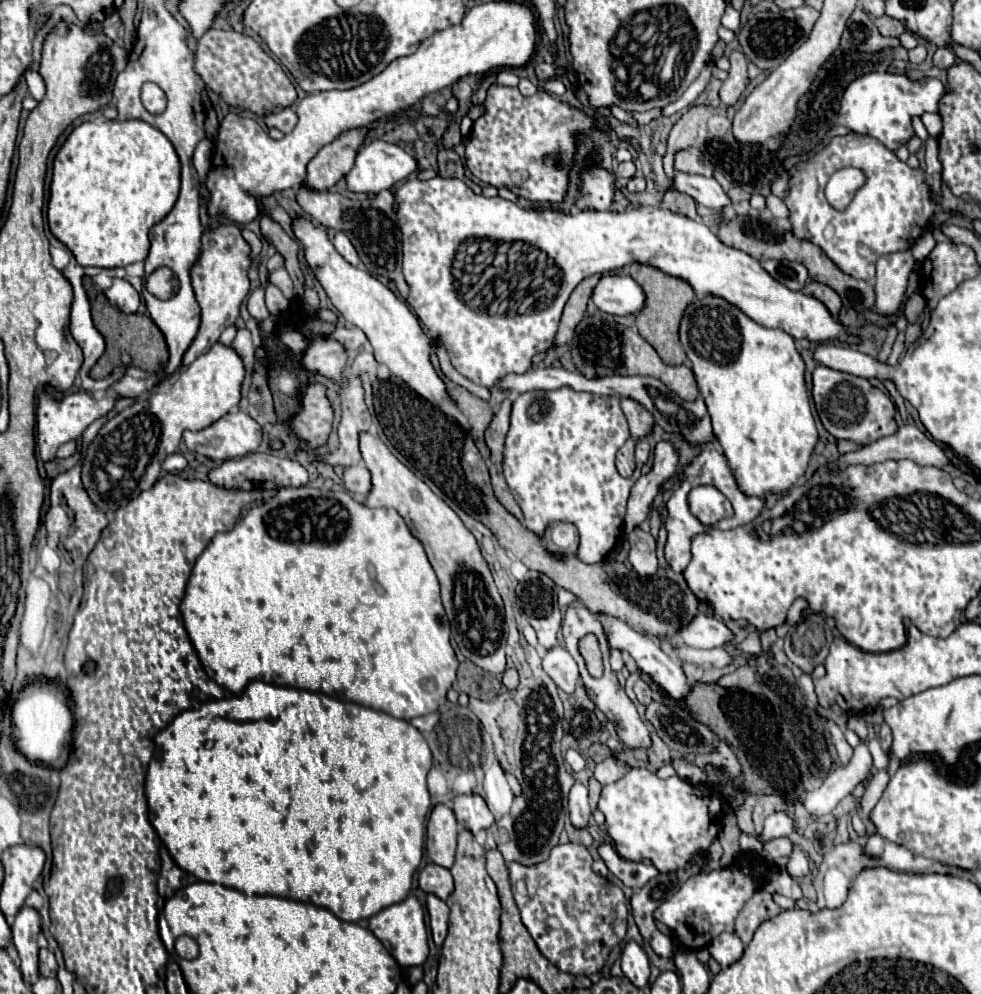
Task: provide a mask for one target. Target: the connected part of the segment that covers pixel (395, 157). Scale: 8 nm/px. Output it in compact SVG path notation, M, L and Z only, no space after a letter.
M378 139L378 141L372 141L372 143L368 143L366 147L362 147L358 151L354 169L346 175L346 181L348 181L350 191L356 191L356 193L368 193L368 191L370 193L380 193L382 189L392 189L398 183L406 181L418 169L420 169L418 161L410 153L406 153L402 147L398 147L394 143L386 143L386 141Z

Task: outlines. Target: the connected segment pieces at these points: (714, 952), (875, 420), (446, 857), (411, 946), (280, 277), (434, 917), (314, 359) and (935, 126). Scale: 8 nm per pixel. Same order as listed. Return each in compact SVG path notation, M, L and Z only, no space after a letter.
M720 933L716 939L712 939L708 951L720 963L720 967L728 967L742 957L744 943L736 933Z
M818 365L812 373L812 379L812 397L818 417L832 437L848 439L858 445L868 445L880 437L894 435L898 431L898 425L894 421L894 401L890 399L890 395L872 387L868 379L830 369L826 365Z
M436 805L428 819L428 835L426 835L426 853L432 863L450 869L456 853L456 835L458 823L446 805Z
M408 895L406 901L390 905L386 909L382 909L378 915L370 917L368 927L384 945L388 945L392 957L400 963L400 967L414 967L414 965L422 965L426 961L428 933L426 933L426 925L424 925L424 911L422 911L420 901L414 895Z
M284 267L278 269L276 273L272 273L272 275L270 275L270 281L272 281L274 285L278 285L278 288L283 291L283 294L288 299L293 297L293 281Z
M428 895L426 909L430 915L430 933L436 943L436 947L442 947L446 931L448 931L448 907L444 901L436 899L434 895Z
M314 337L304 355L304 367L322 373L330 379L340 379L346 365L346 351L340 343L328 337Z
M936 113L922 115L922 123L924 123L924 127L928 129L928 133L930 133L932 139L938 139L938 137L940 137L940 131L942 131L942 119L940 119Z

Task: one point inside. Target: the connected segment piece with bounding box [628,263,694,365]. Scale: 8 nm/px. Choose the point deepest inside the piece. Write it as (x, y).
(666, 296)

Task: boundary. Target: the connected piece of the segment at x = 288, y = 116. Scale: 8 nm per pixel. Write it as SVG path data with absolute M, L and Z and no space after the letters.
M288 107L288 109L282 109L282 111L278 111L278 113L266 115L266 117L264 117L264 123L266 123L268 129L270 129L270 127L276 127L276 129L280 129L282 133L290 133L290 131L294 129L294 125L296 125L296 113L294 113L292 107Z

